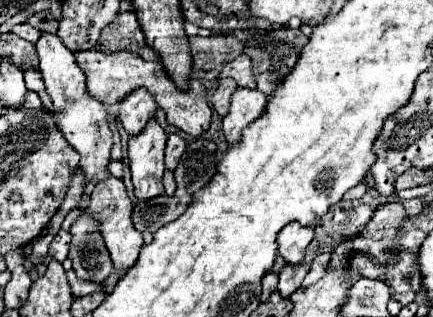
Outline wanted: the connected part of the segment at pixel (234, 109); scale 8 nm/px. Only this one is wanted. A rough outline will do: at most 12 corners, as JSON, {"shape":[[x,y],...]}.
{"shape":[[260,90],[234,92],[222,120],[230,146],[242,130],[264,114],[268,96]]}

